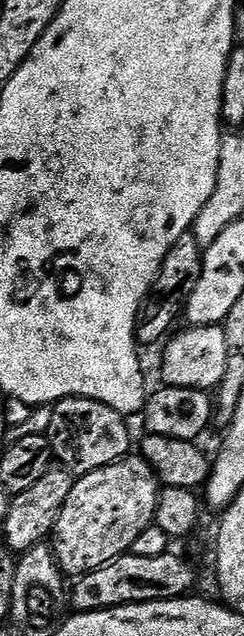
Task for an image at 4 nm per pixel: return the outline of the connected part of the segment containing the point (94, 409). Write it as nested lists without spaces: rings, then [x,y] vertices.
[[[63,398],[62,401],[52,406],[52,419],[47,433],[55,461],[59,465],[65,466],[72,475],[79,476],[94,472],[98,468],[106,468],[110,464],[119,462],[121,458],[129,457],[131,450],[128,449],[131,446],[133,449],[134,438],[132,442],[132,434],[128,431],[128,426],[124,422],[127,422],[125,415],[119,414],[114,408],[110,408],[98,400]]]

